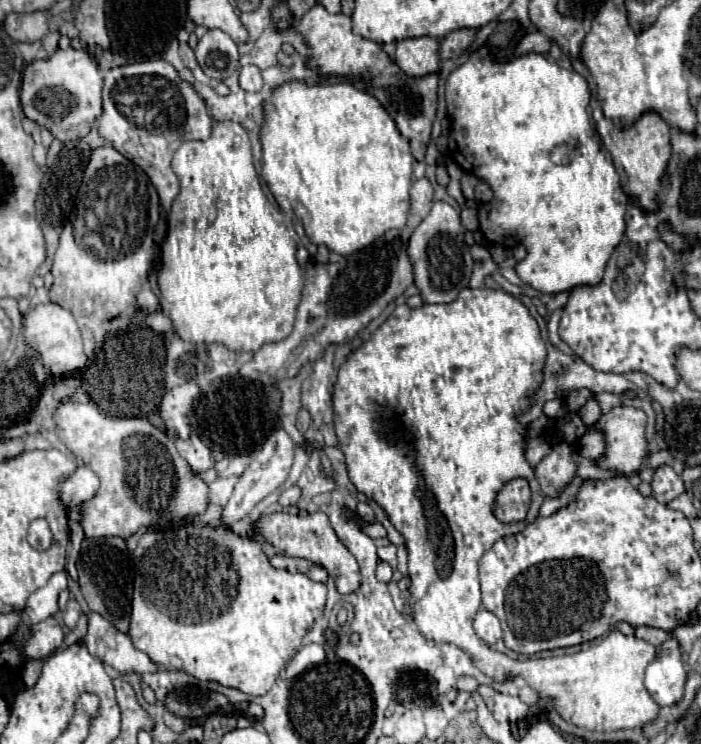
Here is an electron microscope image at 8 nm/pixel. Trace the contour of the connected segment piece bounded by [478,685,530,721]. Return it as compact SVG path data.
M480 685L478 693L482 695L482 699L486 701L488 709L494 713L494 717L498 721L518 721L518 719L524 719L528 715L528 705L522 703L518 697L510 697L510 695L502 695L502 693L496 693L494 689L486 687L486 685Z

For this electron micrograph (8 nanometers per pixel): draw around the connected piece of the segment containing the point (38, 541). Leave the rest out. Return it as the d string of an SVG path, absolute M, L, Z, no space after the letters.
M36 519L36 521L30 525L28 543L30 543L34 549L48 549L48 547L50 547L50 543L52 543L52 531L50 531L46 519Z

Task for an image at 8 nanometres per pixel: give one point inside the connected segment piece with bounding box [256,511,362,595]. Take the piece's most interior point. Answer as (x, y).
(310, 536)

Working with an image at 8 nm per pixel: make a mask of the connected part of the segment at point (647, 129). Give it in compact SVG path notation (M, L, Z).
M594 107L592 115L596 121L598 135L614 159L614 167L620 175L622 189L626 191L626 195L634 197L642 209L654 211L658 207L656 191L660 185L660 177L664 175L670 153L672 153L672 149L670 149L670 125L654 111L646 111L630 129L618 129L610 119L604 117L600 107Z

